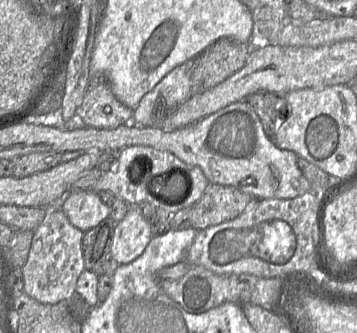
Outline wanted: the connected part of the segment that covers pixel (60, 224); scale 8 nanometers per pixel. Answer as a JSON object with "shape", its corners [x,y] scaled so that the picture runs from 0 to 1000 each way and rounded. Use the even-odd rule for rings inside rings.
{"shape":[[[132,622],[123,661],[95,691],[78,778],[59,805],[64,874],[120,913],[188,904],[210,877],[224,823],[238,811],[230,715],[235,697],[199,673],[171,622]]]}

